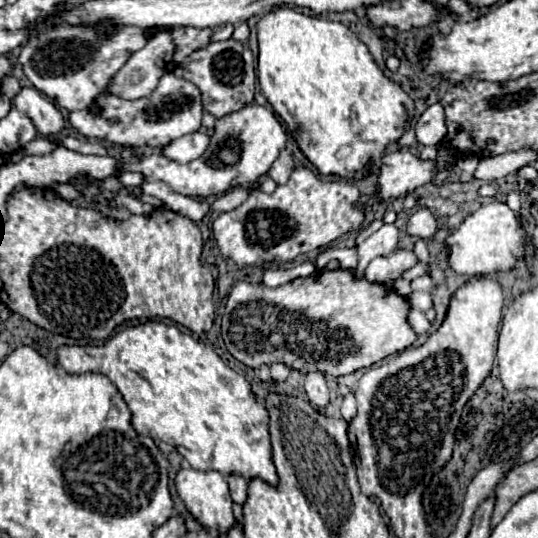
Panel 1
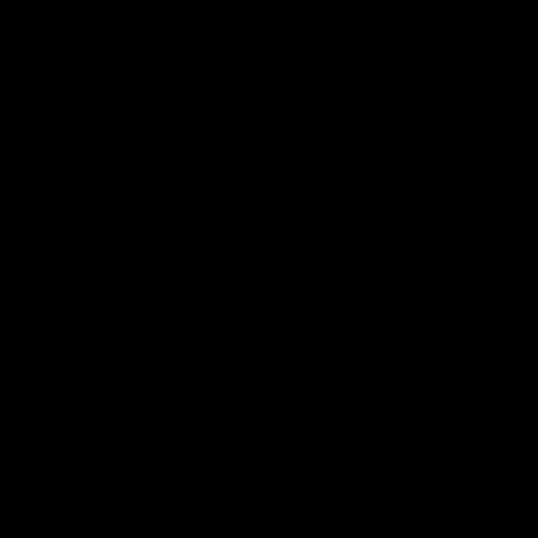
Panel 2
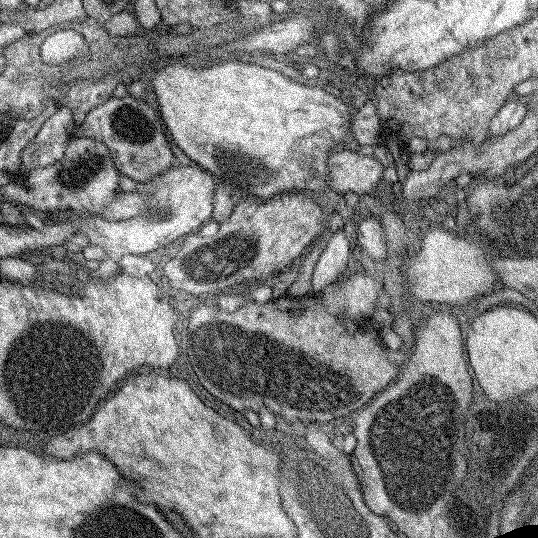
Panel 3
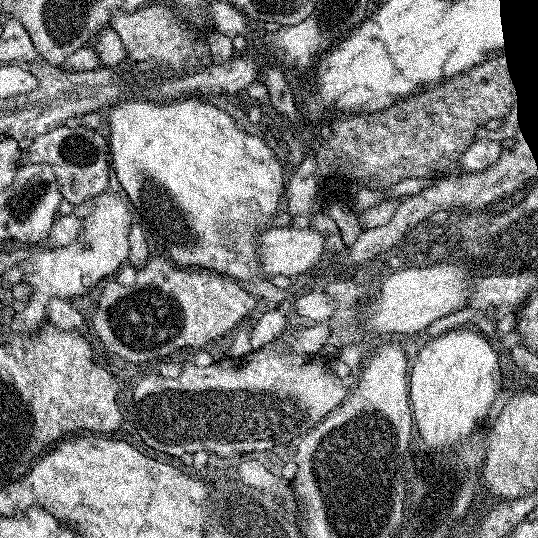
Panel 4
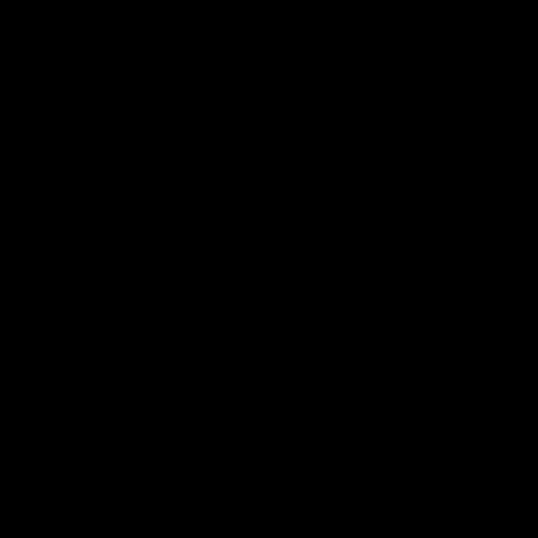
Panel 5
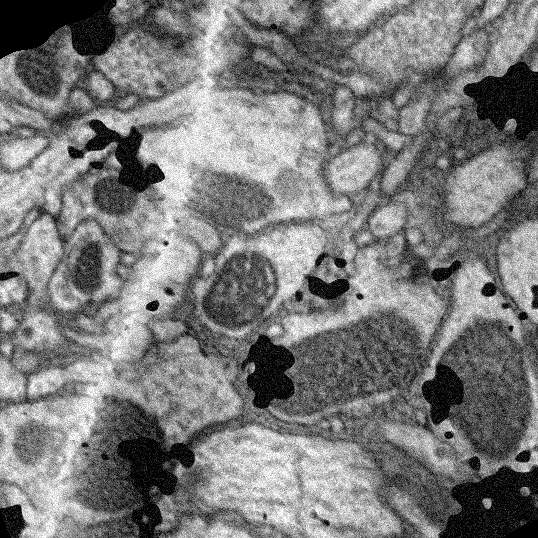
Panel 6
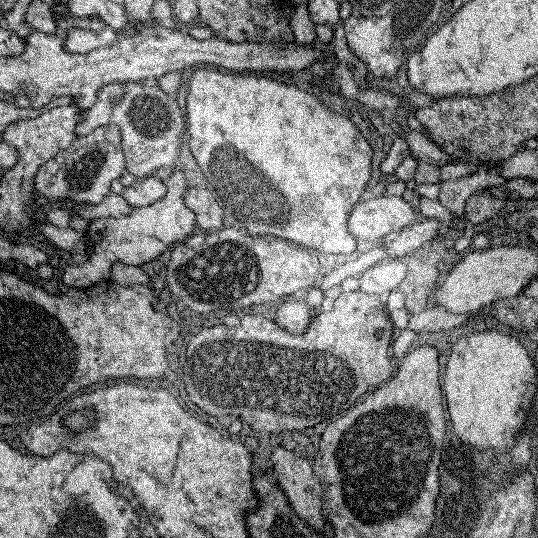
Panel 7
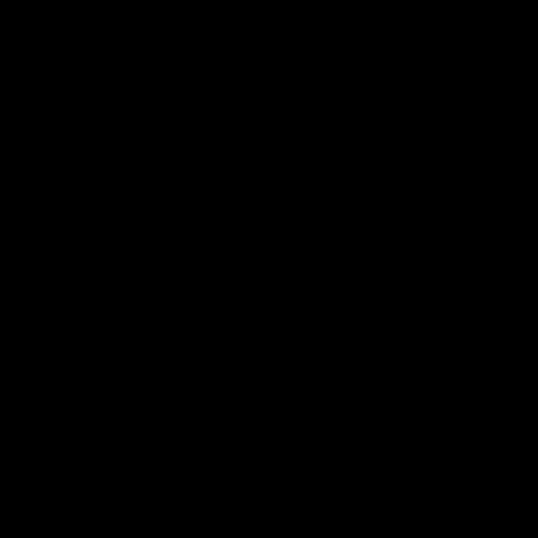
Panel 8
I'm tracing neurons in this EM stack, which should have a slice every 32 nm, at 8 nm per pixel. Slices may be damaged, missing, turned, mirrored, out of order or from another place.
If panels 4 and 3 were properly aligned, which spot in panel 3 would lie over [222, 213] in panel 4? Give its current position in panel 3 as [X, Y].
[298, 145]

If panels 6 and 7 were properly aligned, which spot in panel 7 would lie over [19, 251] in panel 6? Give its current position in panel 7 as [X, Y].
[31, 126]

